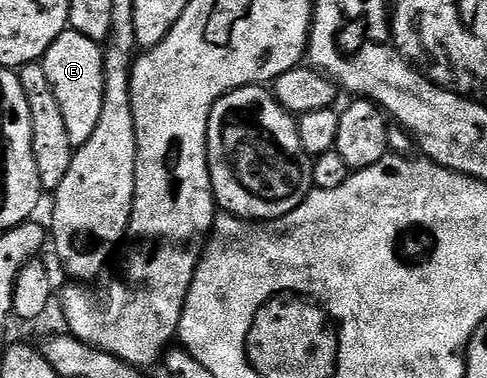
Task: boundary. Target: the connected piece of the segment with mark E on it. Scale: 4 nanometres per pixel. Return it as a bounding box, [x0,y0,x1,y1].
[43,30,105,150]

